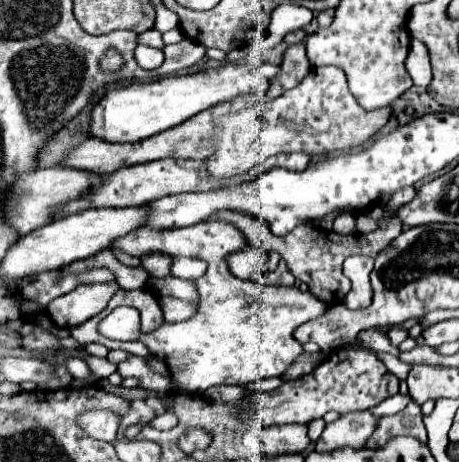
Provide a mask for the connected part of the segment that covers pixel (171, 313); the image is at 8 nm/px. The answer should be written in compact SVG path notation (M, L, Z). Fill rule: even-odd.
M162 296L158 298L160 308L164 312L166 322L180 322L180 320L188 320L190 316L194 316L196 312L196 304L172 298L172 296Z

